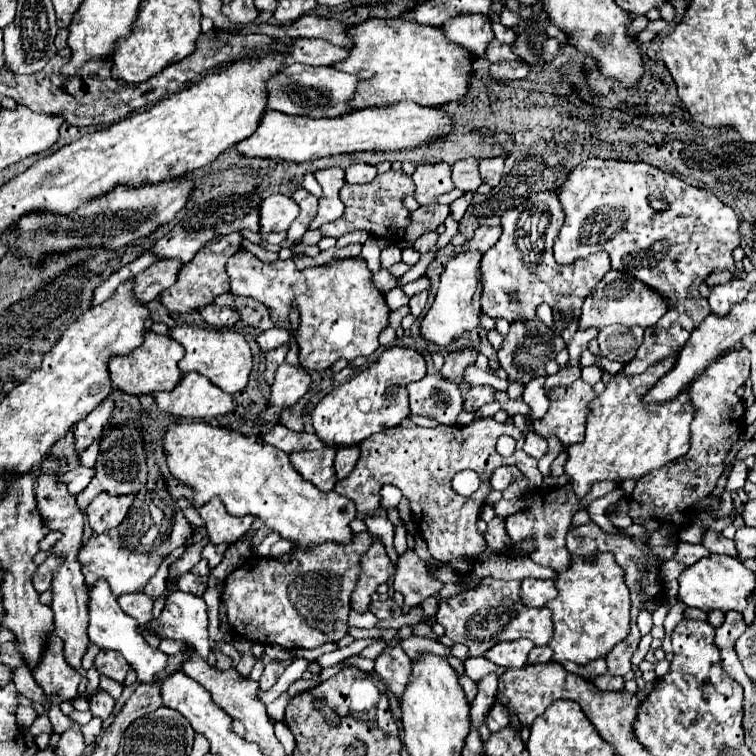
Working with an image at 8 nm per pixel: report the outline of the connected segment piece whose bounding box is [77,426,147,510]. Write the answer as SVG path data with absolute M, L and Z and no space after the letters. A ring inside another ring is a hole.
M115 426L109 436L103 438L99 458L95 464L95 478L89 482L87 490L77 494L77 506L81 510L87 508L87 504L101 492L107 492L109 496L125 496L139 492L147 482L147 462L143 456L143 436L137 432L137 428L131 426Z

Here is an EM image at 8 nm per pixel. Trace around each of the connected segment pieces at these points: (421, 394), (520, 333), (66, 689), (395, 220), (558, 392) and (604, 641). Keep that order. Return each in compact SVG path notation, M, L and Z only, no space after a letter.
M425 376L423 380L407 384L409 410L413 414L437 420L445 426L455 426L463 406L459 386L441 376Z
M517 320L511 322L511 328L497 352L497 360L501 364L501 368L509 374L511 382L521 382L527 384L531 378L535 376L547 376L545 372L545 364L549 360L553 360L557 356L557 352L565 350L565 340L553 332L547 324L539 322L539 320Z
M57 634L55 638L51 638L51 646L47 646L47 654L43 654L43 662L39 664L39 670L35 670L33 678L43 688L43 694L47 696L47 706L55 702L61 704L77 696L81 672L65 662L63 642Z
M389 170L385 174L377 174L373 182L361 184L361 186L345 184L339 192L345 204L343 216L339 220L323 224L319 230L323 236L333 236L333 238L339 238L351 230L365 230L375 238L383 238L383 240L389 240L391 244L399 244L403 242L405 230L411 224L411 212L403 206L403 198L411 196L413 192L415 192L415 184L411 176L407 176L403 170L397 170L397 172Z
M577 378L571 386L555 386L547 392L549 410L541 420L531 418L533 432L541 438L557 438L563 446L583 442L587 406L597 394L593 388Z
M611 552L595 554L593 560L571 554L569 568L555 576L555 588L559 592L557 598L545 604L553 614L555 632L549 646L555 662L569 660L575 664L589 664L595 658L607 656L607 652L629 634L629 588L623 568L615 562Z

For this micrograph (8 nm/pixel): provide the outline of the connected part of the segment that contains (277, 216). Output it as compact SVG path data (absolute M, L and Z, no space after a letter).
M273 194L263 200L261 208L261 232L283 232L297 218L299 206L293 198L283 194Z

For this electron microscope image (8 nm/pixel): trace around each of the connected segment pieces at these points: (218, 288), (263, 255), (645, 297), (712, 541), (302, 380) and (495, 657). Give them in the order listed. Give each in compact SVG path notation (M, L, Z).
M231 232L229 236L219 236L211 242L207 242L195 254L195 258L183 266L177 282L161 294L163 306L173 310L173 312L191 312L191 310L199 310L203 306L209 306L217 296L227 294L229 292L229 276L225 272L225 264L233 254L237 254L241 250L241 244L243 244L241 232Z
M249 244L249 248L245 248L245 250L249 250L251 254L255 254L255 256L257 256L261 262L265 262L265 264L273 264L273 262L277 262L277 260L279 260L277 252L269 252L269 250L265 250L263 246Z
M611 270L595 286L595 290L591 290L591 294L585 298L581 306L579 328L587 328L587 326L603 328L609 324L649 328L649 326L655 326L655 322L667 312L667 308L669 308L669 302L661 294L657 294L653 288L649 288L647 284L643 284L641 280L633 278L627 272Z
M711 530L705 532L705 536L703 536L703 546L707 546L713 554L725 554L725 556L737 558L737 550L735 550L733 540L727 540L727 538L723 538L721 534L715 534L715 532L711 532Z
M281 364L275 372L275 382L271 386L271 402L263 410L263 420L269 422L277 418L287 406L295 404L311 384L311 376L307 370L301 366L291 366L291 364Z
M519 638L513 642L497 642L493 648L485 652L485 658L493 662L495 666L507 666L511 668L523 668L527 664L527 656L533 648L531 640Z

